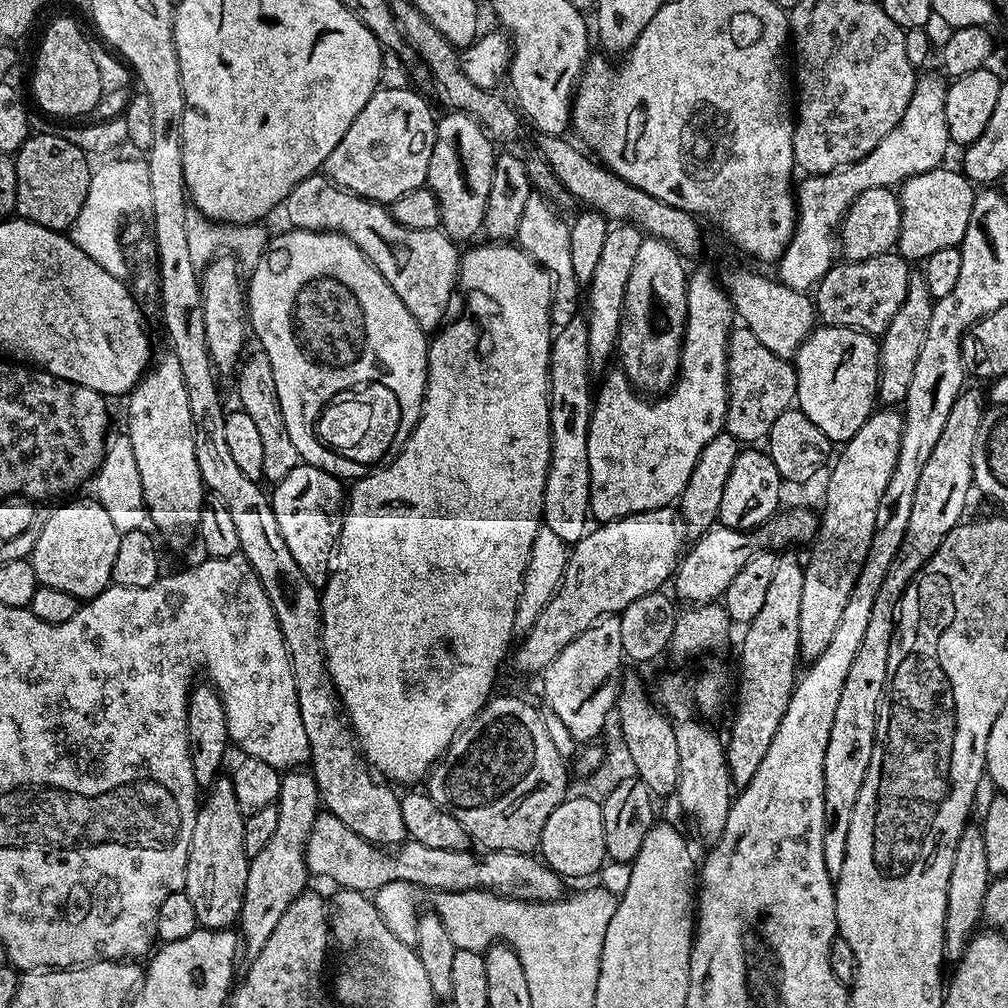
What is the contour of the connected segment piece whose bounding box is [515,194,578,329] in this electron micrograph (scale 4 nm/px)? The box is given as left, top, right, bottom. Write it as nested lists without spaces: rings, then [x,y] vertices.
[[[534,194],[522,210],[522,222],[518,222],[515,243],[531,260],[536,261],[552,280],[552,323],[557,329],[565,328],[577,319],[576,291],[578,285],[574,265],[570,262],[570,224],[556,212],[557,209],[545,197]]]

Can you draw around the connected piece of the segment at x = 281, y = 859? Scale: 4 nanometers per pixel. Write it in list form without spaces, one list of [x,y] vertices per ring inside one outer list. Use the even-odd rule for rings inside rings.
[[[285,771],[280,777],[280,789],[275,806],[278,810],[278,826],[274,830],[274,835],[248,862],[246,890],[238,921],[238,948],[243,959],[245,956],[245,961],[248,962],[262,954],[262,946],[266,946],[270,934],[274,934],[274,926],[278,926],[282,914],[286,914],[290,902],[305,895],[307,888],[304,887],[307,886],[308,880],[310,881],[304,851],[314,822],[322,811],[318,786],[311,771]]]

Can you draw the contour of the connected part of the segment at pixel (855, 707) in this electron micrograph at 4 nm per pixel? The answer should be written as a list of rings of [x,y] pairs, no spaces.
[[[972,386],[965,387],[961,392],[960,397],[954,402],[953,408],[950,410],[949,416],[946,418],[946,426],[942,429],[942,435],[938,437],[938,443],[934,445],[934,451],[930,454],[930,459],[926,461],[926,466],[922,470],[922,474],[918,477],[918,490],[914,490],[914,506],[910,510],[910,523],[906,525],[906,534],[902,537],[902,546],[898,546],[898,554],[894,554],[894,562],[890,562],[890,570],[886,570],[886,579],[882,581],[882,586],[878,589],[874,606],[870,613],[870,622],[866,625],[866,634],[862,637],[862,642],[858,645],[858,652],[854,654],[854,663],[850,665],[850,671],[847,674],[846,682],[842,685],[842,694],[838,698],[838,710],[834,714],[834,726],[830,729],[830,742],[826,746],[826,762],[824,763],[824,833],[822,834],[822,858],[826,858],[826,870],[832,877],[838,877],[842,874],[842,862],[846,862],[846,834],[850,834],[850,821],[854,818],[854,806],[858,803],[858,790],[862,790],[862,782],[866,782],[866,770],[870,770],[870,754],[874,754],[874,742],[876,741],[876,713],[880,710],[880,699],[884,693],[886,686],[886,670],[890,662],[890,654],[896,629],[898,627],[898,613],[900,611],[900,603],[904,597],[904,592],[910,586],[910,582],[920,573],[922,566],[926,566],[926,562],[931,556],[936,553],[938,546],[942,546],[942,542],[946,538],[946,534],[950,534],[950,530],[954,530],[957,524],[965,519],[964,507],[968,504],[968,495],[973,495],[974,485],[972,483],[972,463],[974,462],[974,438],[978,438],[978,426],[982,422],[986,411],[986,396],[983,391]]]

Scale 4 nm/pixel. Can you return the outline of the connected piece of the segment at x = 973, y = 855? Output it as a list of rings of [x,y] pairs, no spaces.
[[[969,822],[964,825],[962,834],[958,834],[958,847],[954,849],[954,866],[950,866],[950,882],[946,886],[944,955],[949,961],[959,960],[981,923],[982,898],[986,898],[989,879],[984,829],[979,823]]]

